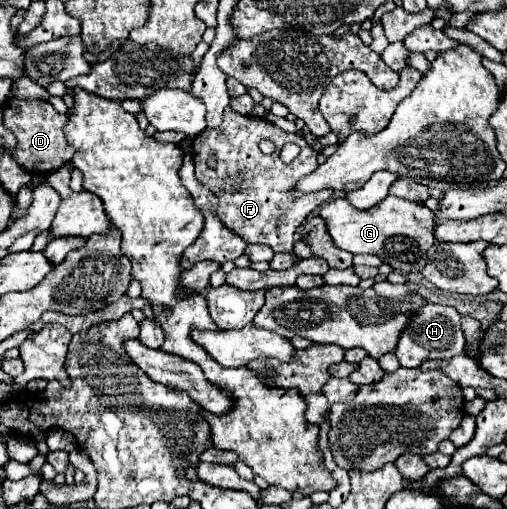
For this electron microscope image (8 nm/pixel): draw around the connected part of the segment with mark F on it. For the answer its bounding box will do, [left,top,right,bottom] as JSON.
[192,108,332,254]

